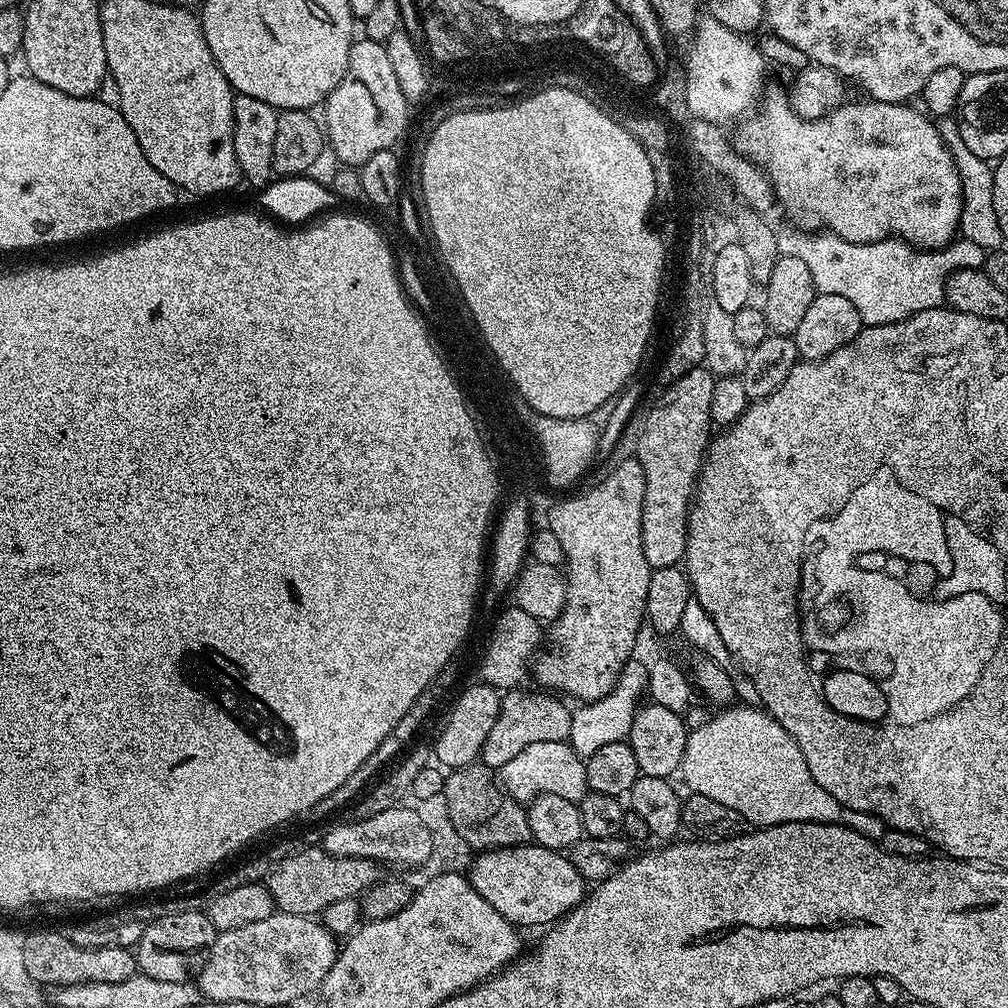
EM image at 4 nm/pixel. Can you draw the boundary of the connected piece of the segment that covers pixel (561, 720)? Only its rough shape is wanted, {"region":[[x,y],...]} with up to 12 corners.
{"region":[[507,689],[480,759],[503,768],[542,740],[565,741],[569,708],[542,690]]}

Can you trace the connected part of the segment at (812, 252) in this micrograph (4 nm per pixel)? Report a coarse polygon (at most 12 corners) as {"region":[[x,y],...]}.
{"region":[[792,232],[819,294],[842,294],[869,324],[945,303],[958,268],[986,249],[957,238],[921,250]]}

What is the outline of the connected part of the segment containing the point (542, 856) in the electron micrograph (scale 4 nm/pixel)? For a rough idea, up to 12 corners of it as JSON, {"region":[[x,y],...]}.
{"region":[[529,842],[479,853],[472,885],[511,924],[551,926],[586,881]]}

